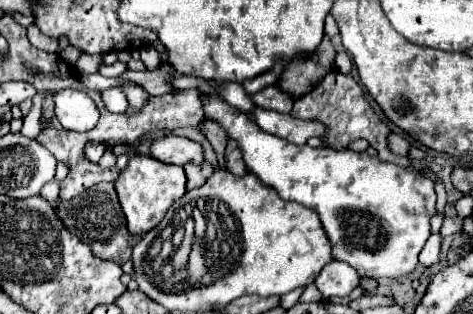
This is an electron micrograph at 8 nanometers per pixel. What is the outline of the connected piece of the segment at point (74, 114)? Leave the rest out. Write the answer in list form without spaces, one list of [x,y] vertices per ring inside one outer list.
[[[67,88],[52,93],[52,98],[55,114],[67,130],[86,132],[96,126],[100,113],[85,91]]]

